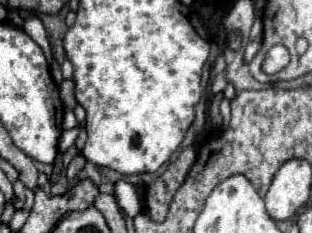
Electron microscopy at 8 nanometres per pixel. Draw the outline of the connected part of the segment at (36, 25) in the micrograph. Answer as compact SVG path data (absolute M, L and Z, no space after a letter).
M29 16L29 18L25 18L25 22L23 22L23 30L27 30L27 34L43 48L43 52L45 52L49 64L51 64L51 48L49 48L49 40L47 40L43 22L41 22L37 16Z

